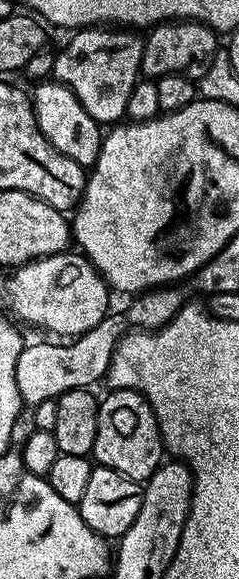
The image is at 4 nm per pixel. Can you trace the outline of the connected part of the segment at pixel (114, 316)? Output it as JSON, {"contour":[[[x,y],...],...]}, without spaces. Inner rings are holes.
{"contour":[[[112,310],[94,328],[67,341],[70,342],[68,344],[38,342],[25,345],[16,362],[16,383],[23,403],[27,407],[35,408],[44,400],[57,399],[67,391],[93,387],[108,370],[111,371],[116,346],[123,337],[124,329],[128,327],[127,313]]]}

